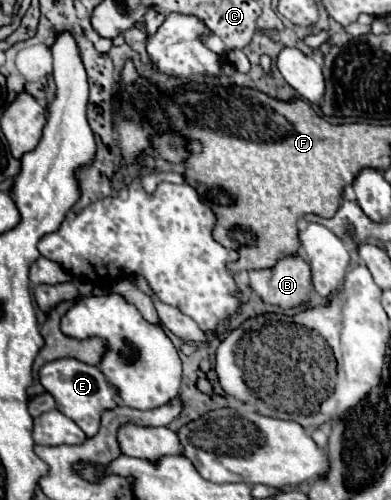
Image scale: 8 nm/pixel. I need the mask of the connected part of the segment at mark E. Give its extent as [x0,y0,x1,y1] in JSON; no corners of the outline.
[40,358,118,438]

